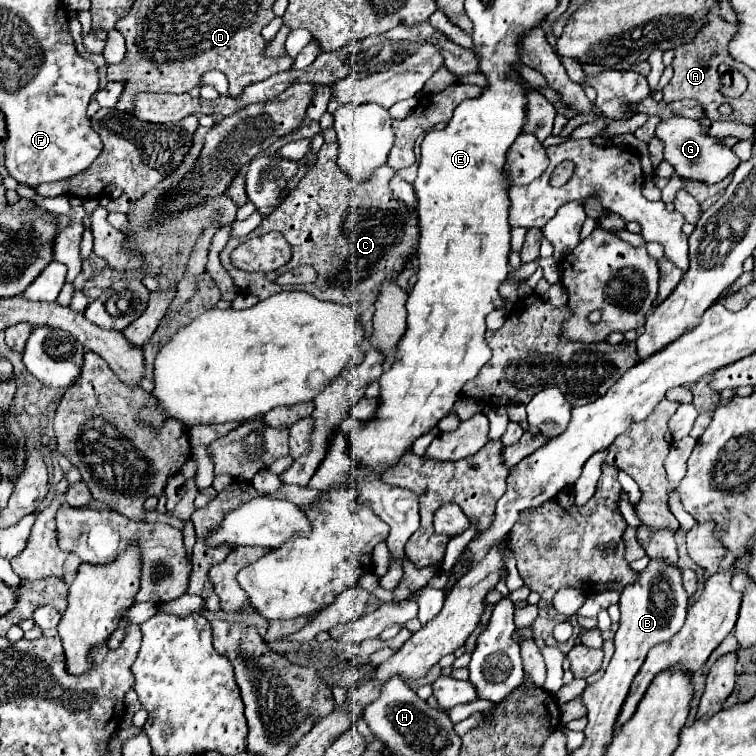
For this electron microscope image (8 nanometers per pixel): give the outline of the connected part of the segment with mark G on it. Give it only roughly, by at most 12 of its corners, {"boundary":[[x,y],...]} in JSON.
{"boundary":[[661,120],[675,176],[711,186],[741,162],[701,122]]}

